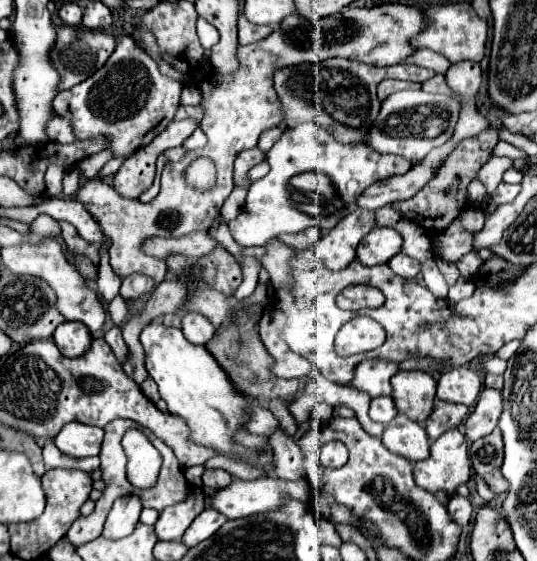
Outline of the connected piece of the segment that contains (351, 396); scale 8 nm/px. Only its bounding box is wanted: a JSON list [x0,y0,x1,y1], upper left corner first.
[289,373,383,437]

